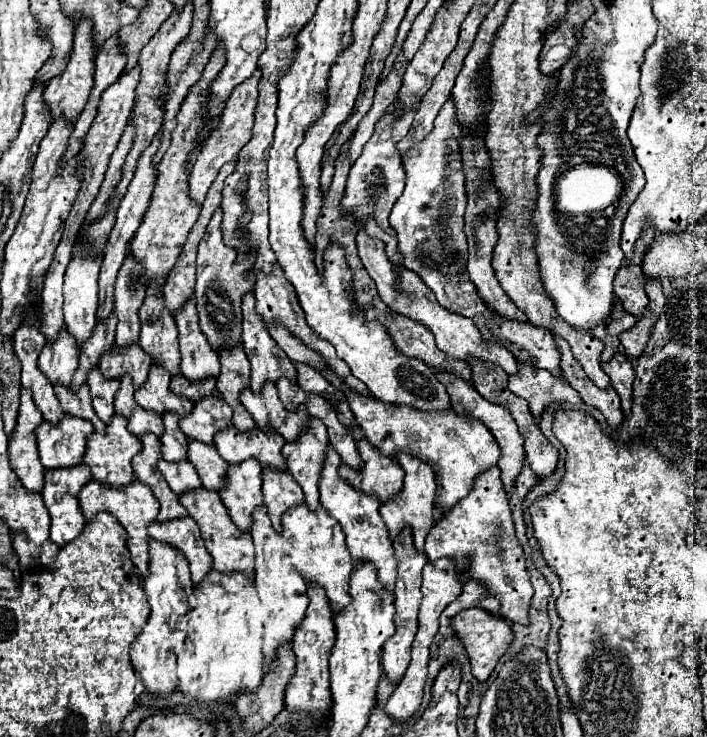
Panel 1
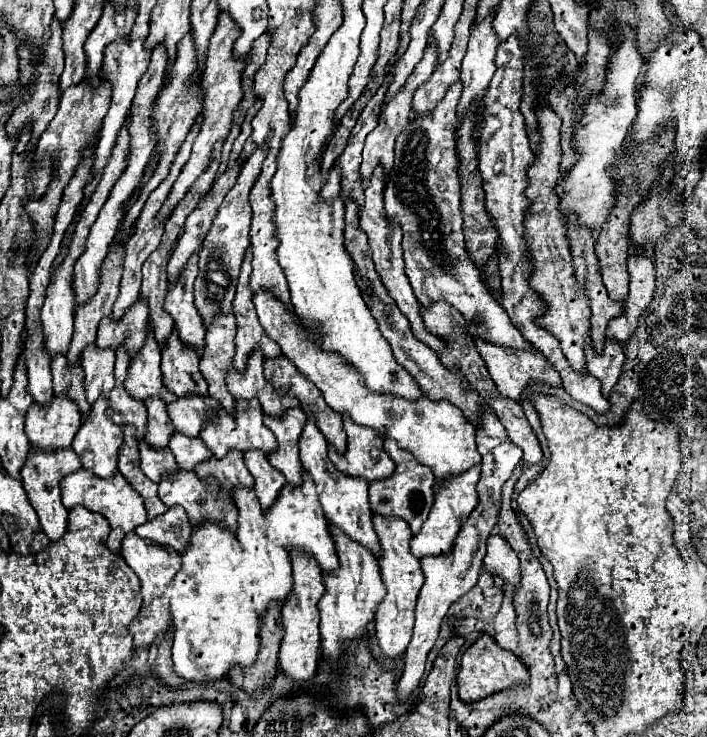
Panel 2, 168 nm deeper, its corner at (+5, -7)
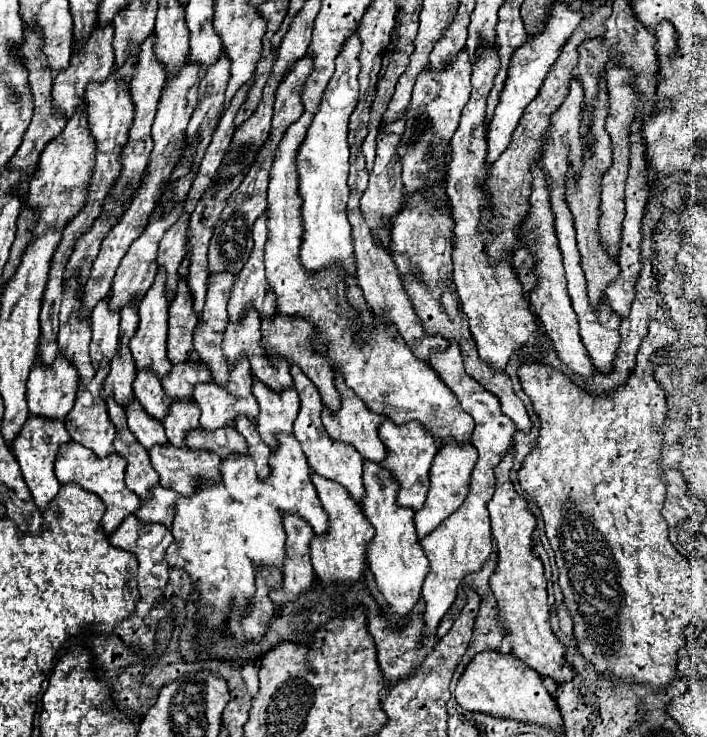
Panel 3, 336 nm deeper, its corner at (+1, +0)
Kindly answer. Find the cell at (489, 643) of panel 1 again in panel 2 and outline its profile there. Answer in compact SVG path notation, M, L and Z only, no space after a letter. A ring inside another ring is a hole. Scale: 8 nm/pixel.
M483 634L461 658L459 664L459 672L457 672L457 688L459 688L459 700L465 704L473 704L479 702L487 696L493 696L497 692L521 686L529 682L529 672L527 668L521 664L519 658L515 658L509 650L503 650L497 646L497 642Z

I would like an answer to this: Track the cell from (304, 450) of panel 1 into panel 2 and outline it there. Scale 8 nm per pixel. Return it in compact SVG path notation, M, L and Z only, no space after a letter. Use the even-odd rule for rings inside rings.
M297 408L285 410L283 416L267 416L263 414L265 426L275 434L277 438L277 450L273 450L267 458L273 468L277 468L289 484L301 484L301 472L303 466L299 462L297 454L297 442L301 436L301 430L305 426L305 412Z

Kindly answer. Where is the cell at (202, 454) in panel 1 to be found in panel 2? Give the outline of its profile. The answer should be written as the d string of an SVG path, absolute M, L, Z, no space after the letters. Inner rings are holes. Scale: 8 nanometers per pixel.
M179 432L171 434L169 448L171 448L179 468L183 468L183 470L193 470L195 464L199 464L211 456L209 448L205 446L205 442L201 442L201 438L189 438Z

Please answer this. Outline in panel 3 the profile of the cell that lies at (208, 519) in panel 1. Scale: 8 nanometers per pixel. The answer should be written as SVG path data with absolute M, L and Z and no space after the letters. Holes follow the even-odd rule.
M157 445L149 449L149 457L151 457L151 465L155 467L155 471L161 477L161 487L165 489L173 489L183 497L193 495L205 481L211 483L219 483L221 481L221 459L219 455L213 455L209 451L189 451L187 447L173 447L173 445Z

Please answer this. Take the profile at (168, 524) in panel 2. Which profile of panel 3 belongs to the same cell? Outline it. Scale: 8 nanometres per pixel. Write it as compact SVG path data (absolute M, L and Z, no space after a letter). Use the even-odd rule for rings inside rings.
M157 485L153 489L153 497L141 503L141 509L135 513L135 517L143 523L161 523L169 529L173 525L175 505L177 505L177 493Z

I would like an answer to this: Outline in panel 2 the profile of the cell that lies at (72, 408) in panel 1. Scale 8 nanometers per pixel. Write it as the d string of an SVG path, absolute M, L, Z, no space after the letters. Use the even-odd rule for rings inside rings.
M55 356L51 362L51 372L53 372L53 392L67 394L81 410L81 414L87 414L91 404L85 398L83 390L83 368L77 362L77 366L69 366L65 356Z

